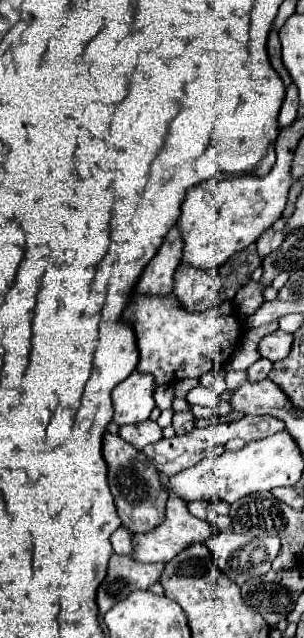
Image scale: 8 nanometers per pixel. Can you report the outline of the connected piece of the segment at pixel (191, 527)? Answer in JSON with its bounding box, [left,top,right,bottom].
[133,493,215,563]

